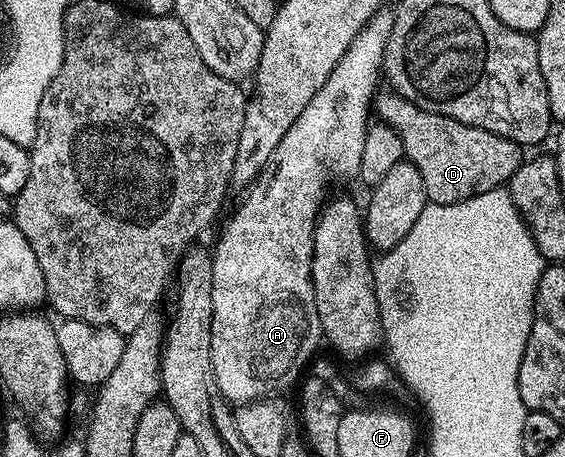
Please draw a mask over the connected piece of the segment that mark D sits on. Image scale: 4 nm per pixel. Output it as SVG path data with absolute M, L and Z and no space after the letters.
M384 91L372 104L373 114L400 137L403 156L416 165L416 169L420 169L420 177L424 177L429 202L458 203L473 195L488 193L493 187L509 184L516 169L523 163L523 148L511 139L479 127L469 127L447 115L422 111L397 91Z

